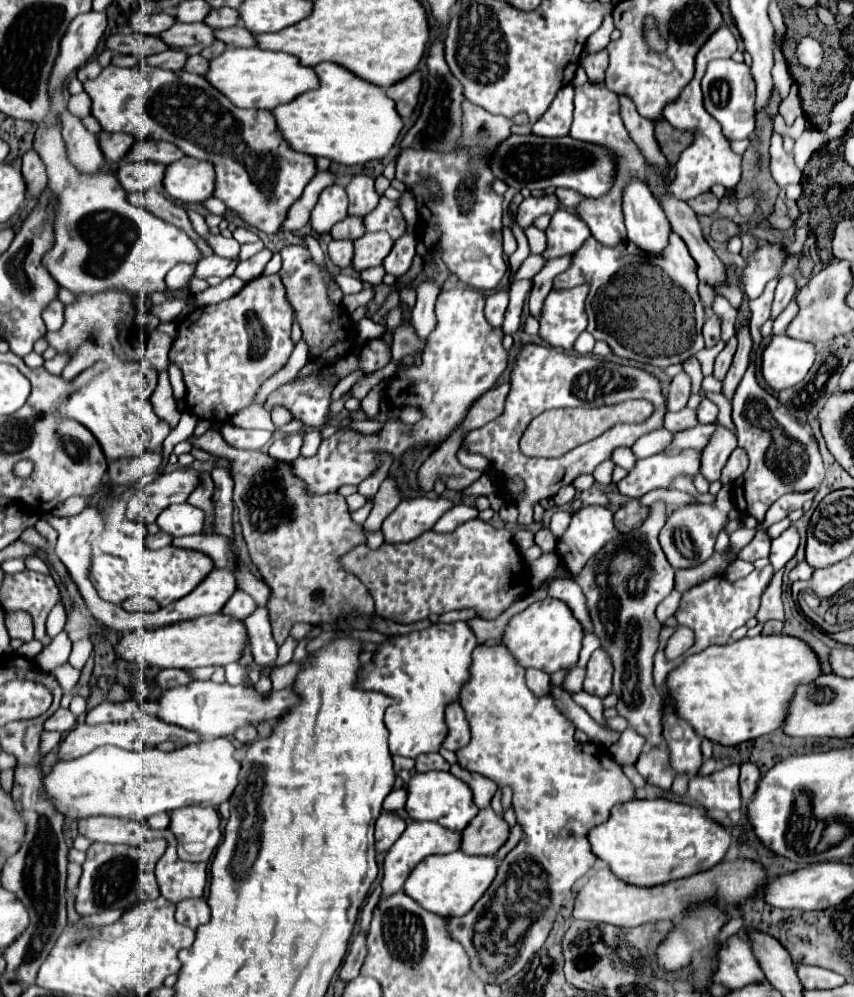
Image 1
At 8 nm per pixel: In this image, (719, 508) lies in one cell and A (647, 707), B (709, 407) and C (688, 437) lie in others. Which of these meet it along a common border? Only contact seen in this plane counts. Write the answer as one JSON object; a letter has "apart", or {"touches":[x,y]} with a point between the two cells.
{"A":{"touches":[661,546]},"B":"apart","C":"apart"}

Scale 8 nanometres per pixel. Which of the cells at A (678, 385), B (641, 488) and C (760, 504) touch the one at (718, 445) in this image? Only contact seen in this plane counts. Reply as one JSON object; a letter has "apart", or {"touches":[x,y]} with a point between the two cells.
{"A":"apart","B":{"touches":[700,461]},"C":{"touches":[736,439]}}

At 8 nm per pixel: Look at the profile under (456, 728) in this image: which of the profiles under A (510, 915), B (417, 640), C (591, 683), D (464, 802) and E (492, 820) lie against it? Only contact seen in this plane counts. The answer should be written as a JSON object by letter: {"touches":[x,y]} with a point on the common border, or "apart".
{"A":{"touches":[467,723]},"B":{"touches":[444,720]},"C":"apart","D":"apart","E":"apart"}

